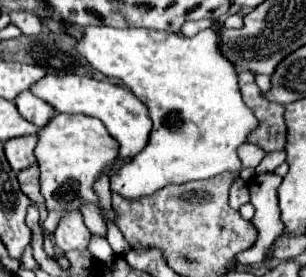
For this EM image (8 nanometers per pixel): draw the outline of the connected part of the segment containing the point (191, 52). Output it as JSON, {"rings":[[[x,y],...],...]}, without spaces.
{"rings":[[[84,28],[84,38],[78,40],[78,48],[80,48],[80,54],[86,56],[86,60],[90,60],[90,64],[100,70],[102,74],[110,76],[110,78],[118,78],[122,80],[144,104],[148,104],[150,108],[150,118],[154,122],[154,128],[150,132],[150,142],[148,146],[136,154],[132,158],[130,164],[124,164],[120,168],[120,172],[116,176],[112,176],[110,180],[110,188],[114,192],[120,192],[124,198],[128,200],[136,200],[140,196],[148,196],[152,192],[156,192],[158,188],[166,186],[166,184],[184,184],[184,182],[190,182],[190,180],[204,180],[204,178],[212,178],[212,176],[218,176],[218,174],[224,174],[224,172],[230,172],[230,170],[240,170],[242,164],[240,164],[240,158],[238,158],[238,148],[242,144],[248,142],[248,136],[250,132],[254,132],[258,128],[258,118],[254,116],[254,112],[244,104],[242,100],[242,94],[240,94],[240,88],[238,88],[238,70],[236,66],[222,54],[220,50],[220,36],[218,36],[218,30],[204,30],[200,34],[196,34],[194,38],[188,38],[184,36],[182,32],[162,32],[162,30],[146,30],[146,28],[126,28],[126,30],[118,30],[118,28]]]}

